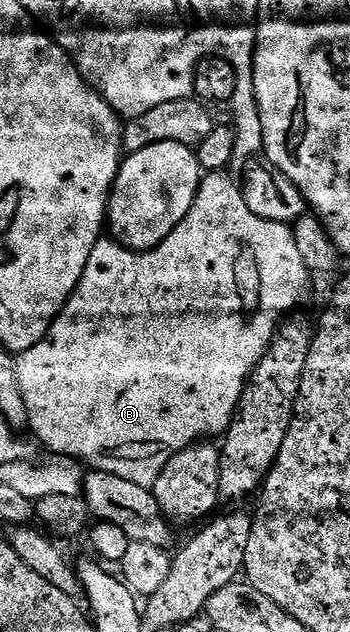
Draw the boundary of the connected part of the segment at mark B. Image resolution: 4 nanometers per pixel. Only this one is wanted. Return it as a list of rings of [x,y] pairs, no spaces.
[[[233,180],[225,184],[225,200],[198,198],[191,206],[187,218],[183,218],[183,222],[175,226],[173,233],[159,247],[149,252],[132,252],[112,238],[97,240],[95,250],[91,250],[91,258],[87,258],[87,270],[83,270],[79,286],[57,315],[56,322],[40,342],[31,346],[31,350],[16,357],[19,390],[23,390],[23,402],[27,402],[31,432],[37,435],[37,440],[43,447],[58,452],[58,457],[80,460],[90,469],[119,474],[119,478],[127,478],[127,482],[152,489],[153,483],[157,481],[167,462],[175,458],[175,454],[206,438],[220,437],[228,430],[250,374],[273,343],[273,335],[277,333],[283,318],[296,313],[293,311],[304,302],[305,295],[309,292],[309,279],[311,273],[299,254],[299,246],[295,246],[292,227],[264,220],[253,214],[245,200],[242,185]]]

